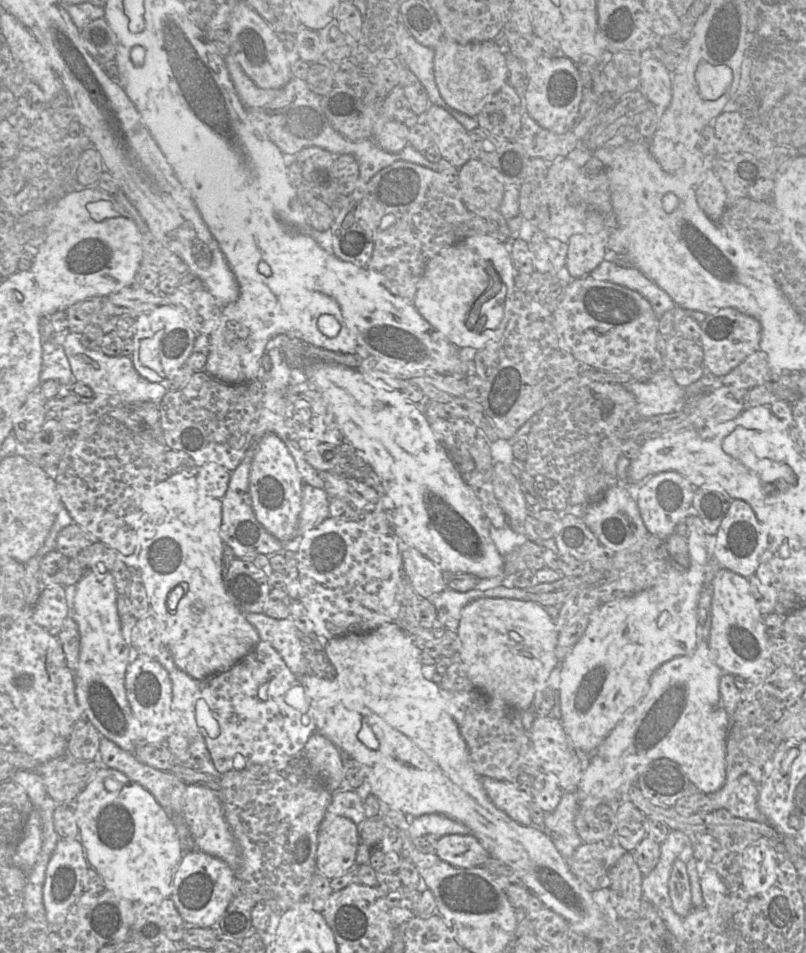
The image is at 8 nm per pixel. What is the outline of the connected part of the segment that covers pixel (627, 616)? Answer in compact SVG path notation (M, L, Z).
M686 516L690 564L687 568L671 566L657 582L632 596L600 604L588 625L560 666L560 721L576 750L592 754L624 715L647 693L650 679L663 663L693 653L698 644L698 601L703 590L706 566L714 550L714 537L705 531L699 516Z

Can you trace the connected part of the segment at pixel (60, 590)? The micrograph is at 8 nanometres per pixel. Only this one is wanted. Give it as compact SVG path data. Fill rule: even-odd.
M63 585L46 586L40 593L31 618L42 628L50 631L58 629L71 614Z

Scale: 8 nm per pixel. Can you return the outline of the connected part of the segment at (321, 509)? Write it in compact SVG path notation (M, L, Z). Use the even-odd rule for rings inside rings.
M303 483L302 509L297 527L297 539L301 534L317 527L329 516L329 497L326 491Z

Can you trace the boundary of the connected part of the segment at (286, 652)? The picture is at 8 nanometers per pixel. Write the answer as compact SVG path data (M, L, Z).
M244 613L244 616L255 628L260 640L268 642L281 655L293 674L302 677L311 673L303 655L302 633L290 618L274 619L264 613Z

